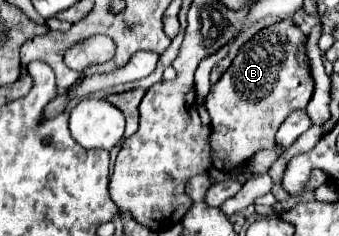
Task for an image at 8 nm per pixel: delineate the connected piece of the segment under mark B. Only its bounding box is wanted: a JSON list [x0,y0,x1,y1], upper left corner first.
[205,20,313,168]

